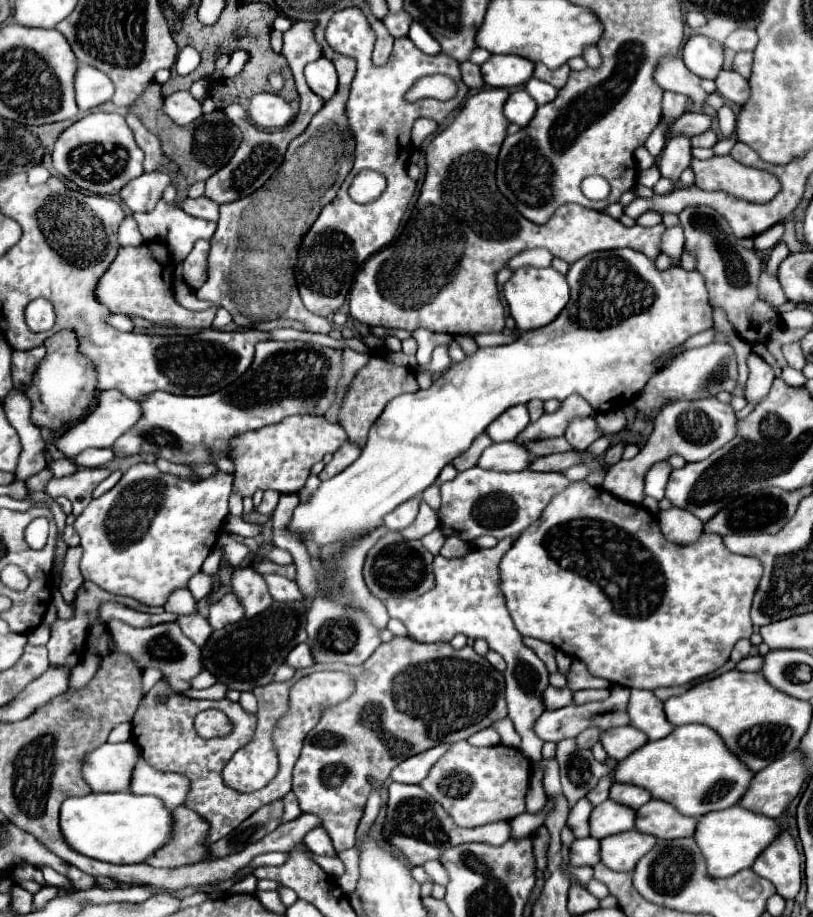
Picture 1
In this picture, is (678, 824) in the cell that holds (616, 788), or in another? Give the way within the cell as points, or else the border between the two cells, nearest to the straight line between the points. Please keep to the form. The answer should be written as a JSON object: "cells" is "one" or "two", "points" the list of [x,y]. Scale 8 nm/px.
{"cells":"two","points":[[636,810],[654,798]]}

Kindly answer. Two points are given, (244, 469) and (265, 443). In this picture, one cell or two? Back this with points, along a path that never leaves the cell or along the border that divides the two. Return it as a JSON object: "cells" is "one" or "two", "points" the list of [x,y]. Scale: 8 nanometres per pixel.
{"cells":"one","points":[[246,460]]}

